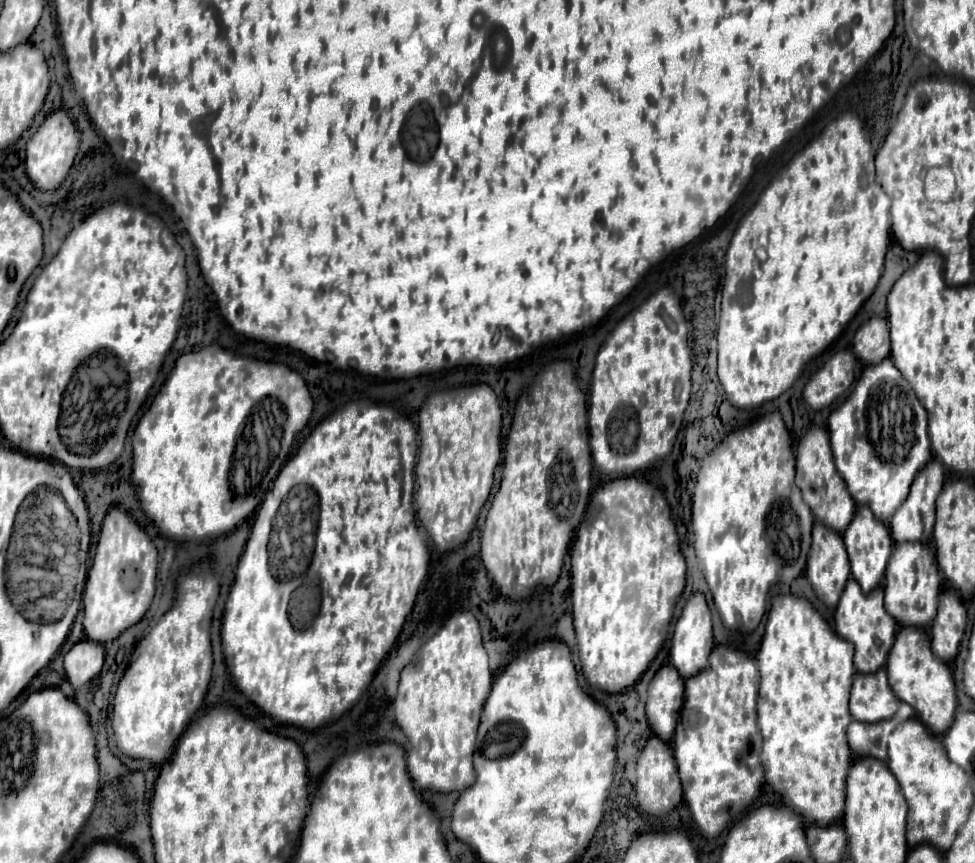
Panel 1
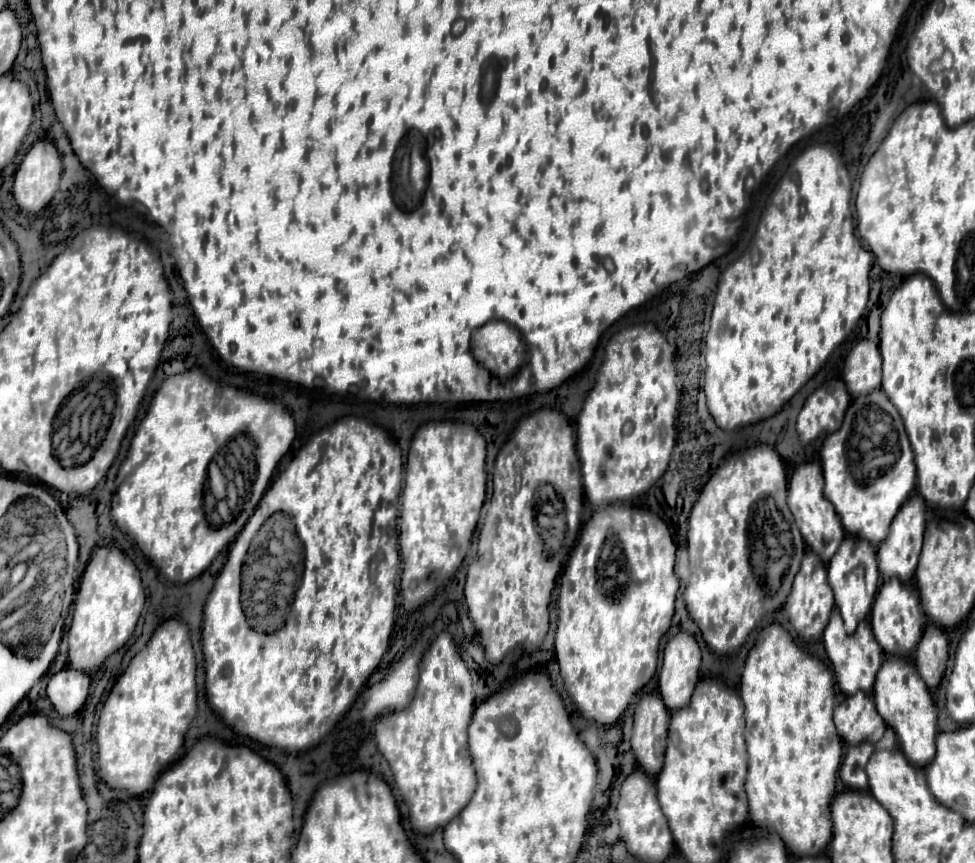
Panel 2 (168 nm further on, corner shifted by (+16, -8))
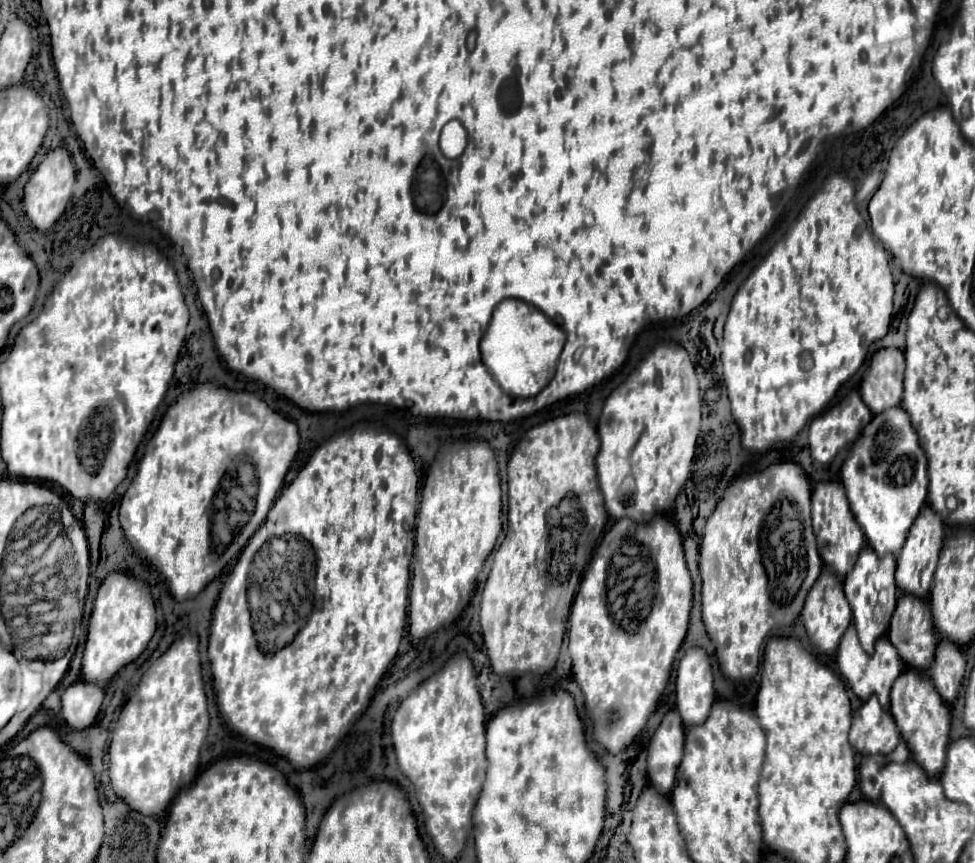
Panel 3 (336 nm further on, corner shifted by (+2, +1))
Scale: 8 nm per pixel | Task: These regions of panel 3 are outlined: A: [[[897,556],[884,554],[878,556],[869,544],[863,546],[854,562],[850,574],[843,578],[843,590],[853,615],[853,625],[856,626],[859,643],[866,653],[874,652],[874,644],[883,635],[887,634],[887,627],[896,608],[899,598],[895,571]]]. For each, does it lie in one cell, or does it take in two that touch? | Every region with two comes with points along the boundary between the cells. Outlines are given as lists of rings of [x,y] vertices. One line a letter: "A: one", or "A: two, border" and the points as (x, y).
A: one

